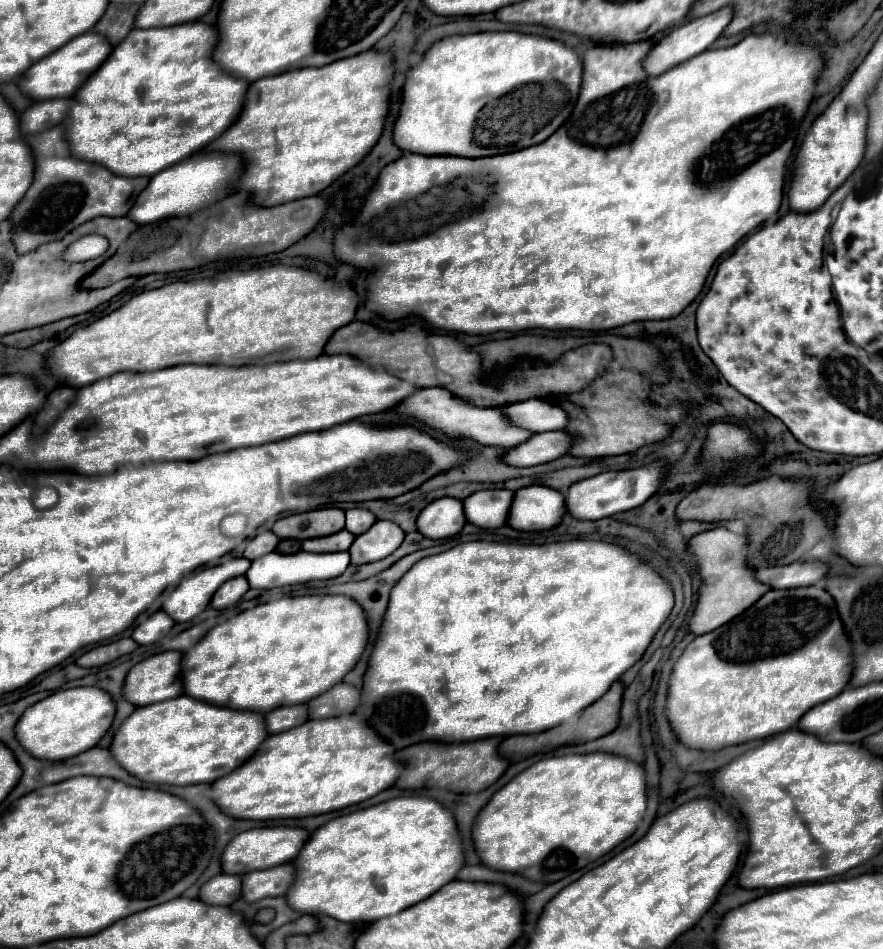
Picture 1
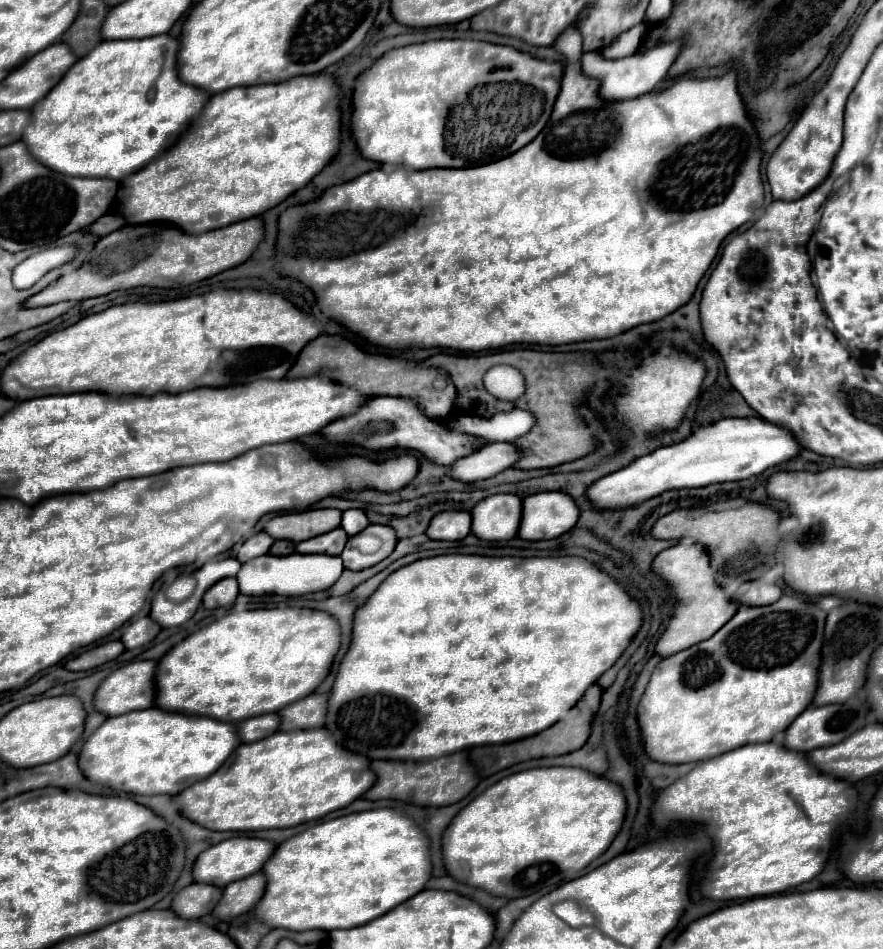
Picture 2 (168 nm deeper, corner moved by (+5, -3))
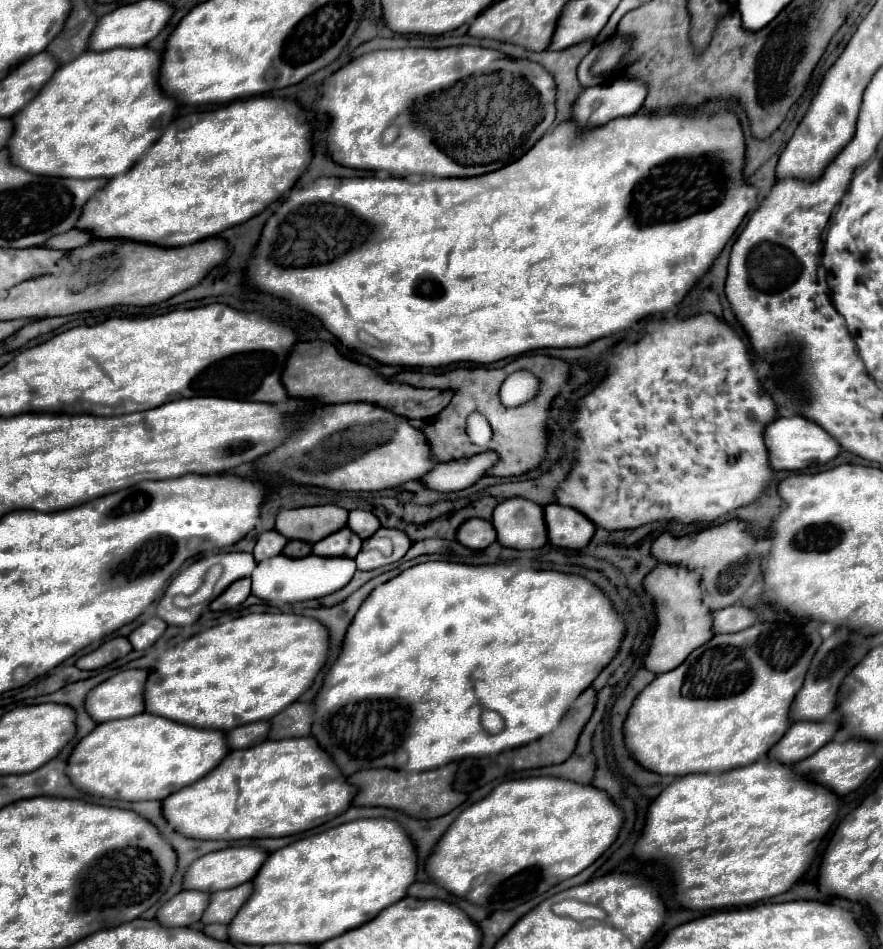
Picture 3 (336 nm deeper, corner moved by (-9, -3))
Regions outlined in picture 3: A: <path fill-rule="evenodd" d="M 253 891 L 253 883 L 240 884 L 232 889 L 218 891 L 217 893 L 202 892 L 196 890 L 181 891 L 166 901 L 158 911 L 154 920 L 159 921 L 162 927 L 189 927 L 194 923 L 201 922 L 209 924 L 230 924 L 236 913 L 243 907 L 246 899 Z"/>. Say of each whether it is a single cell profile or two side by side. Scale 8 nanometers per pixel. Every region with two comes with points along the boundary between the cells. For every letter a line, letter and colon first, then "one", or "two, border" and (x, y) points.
A: two, border (209, 894), (207, 904), (199, 919), (200, 921)

